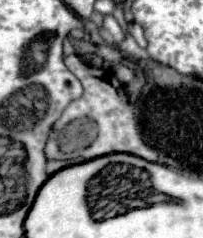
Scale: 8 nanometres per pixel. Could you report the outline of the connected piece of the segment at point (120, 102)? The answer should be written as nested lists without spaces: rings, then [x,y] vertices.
[[[79,55],[65,57],[65,65],[83,83],[85,93],[81,99],[71,101],[69,107],[63,111],[61,119],[53,125],[45,147],[47,159],[51,159],[51,155],[57,155],[57,159],[73,159],[81,163],[107,153],[125,151],[143,159],[157,161],[157,151],[149,149],[141,139],[133,107],[129,105],[125,93],[125,85],[121,85],[113,73],[107,73],[105,69],[97,69],[85,63]]]

